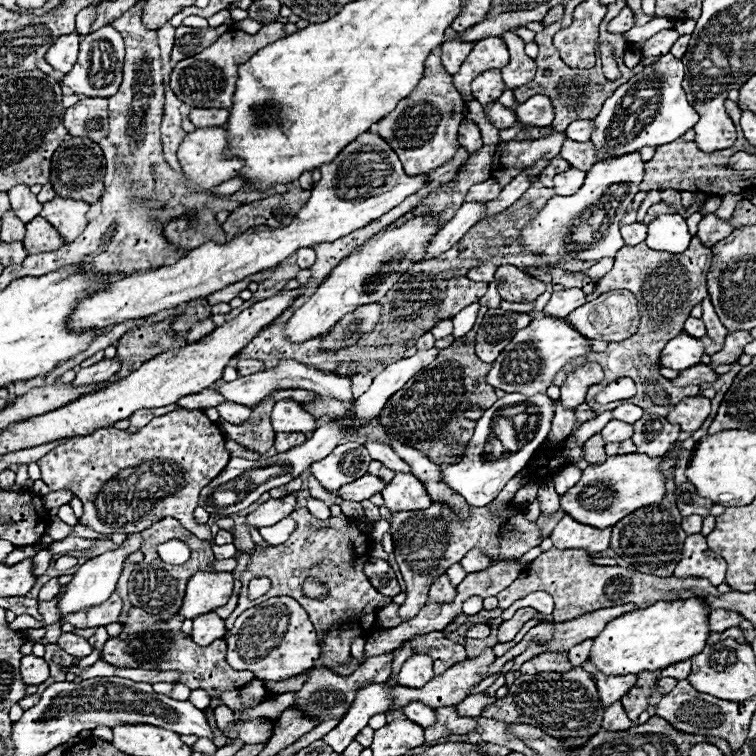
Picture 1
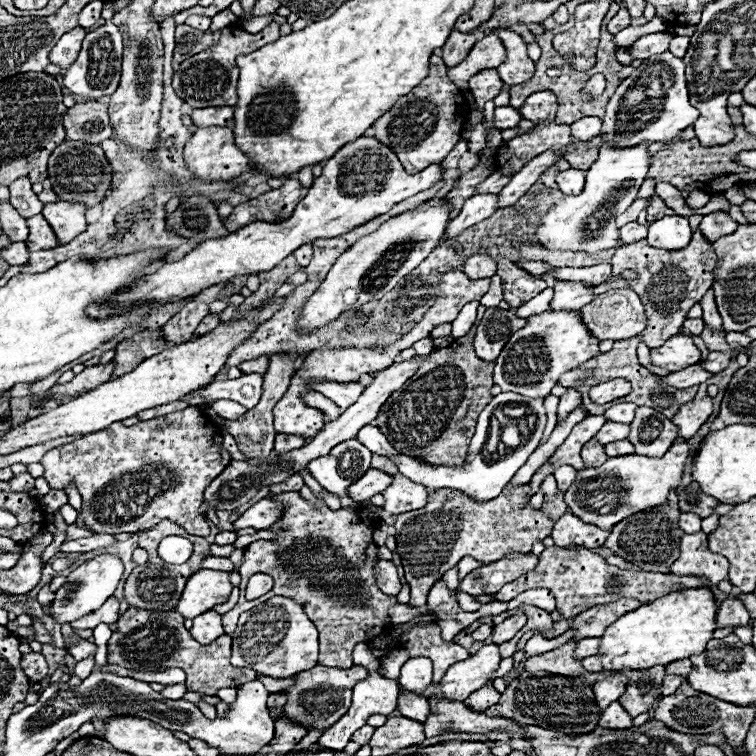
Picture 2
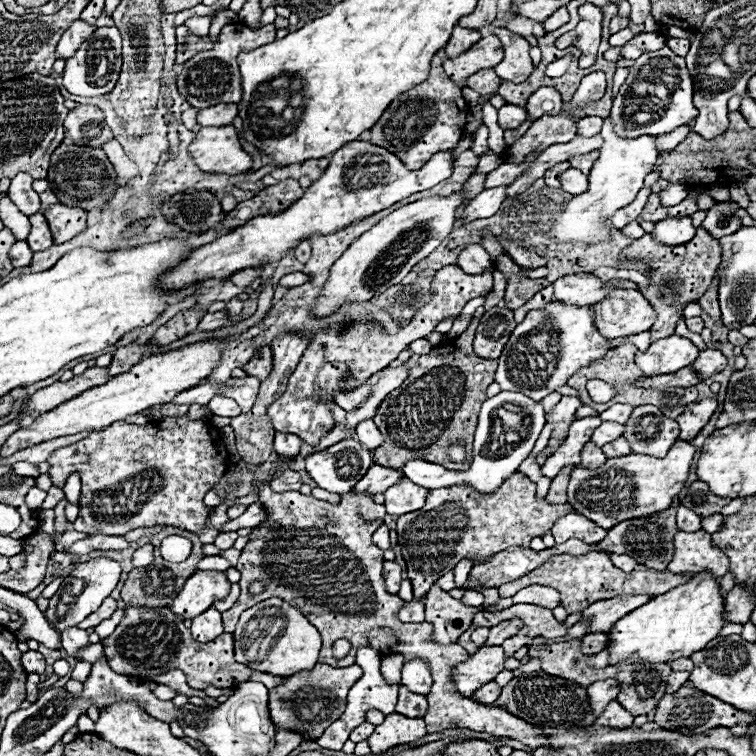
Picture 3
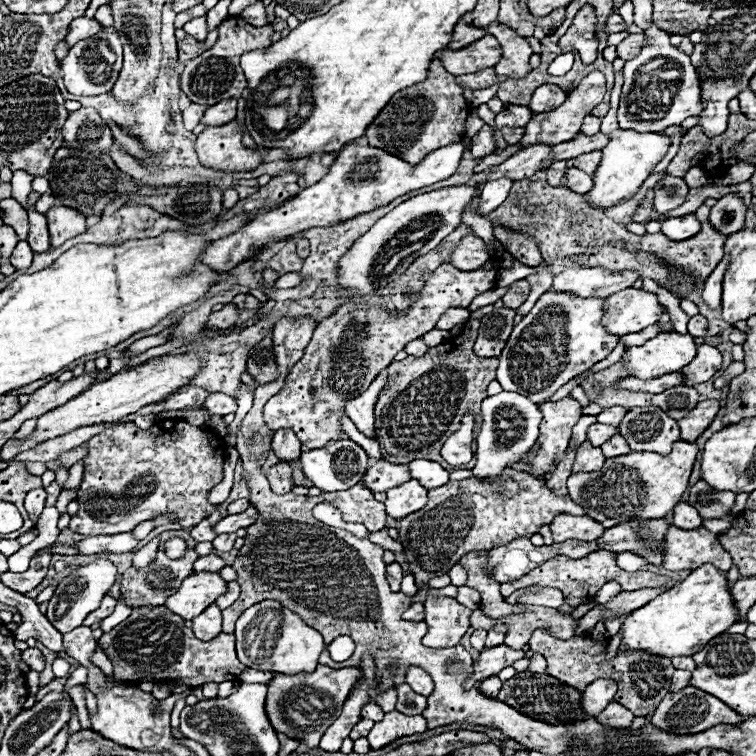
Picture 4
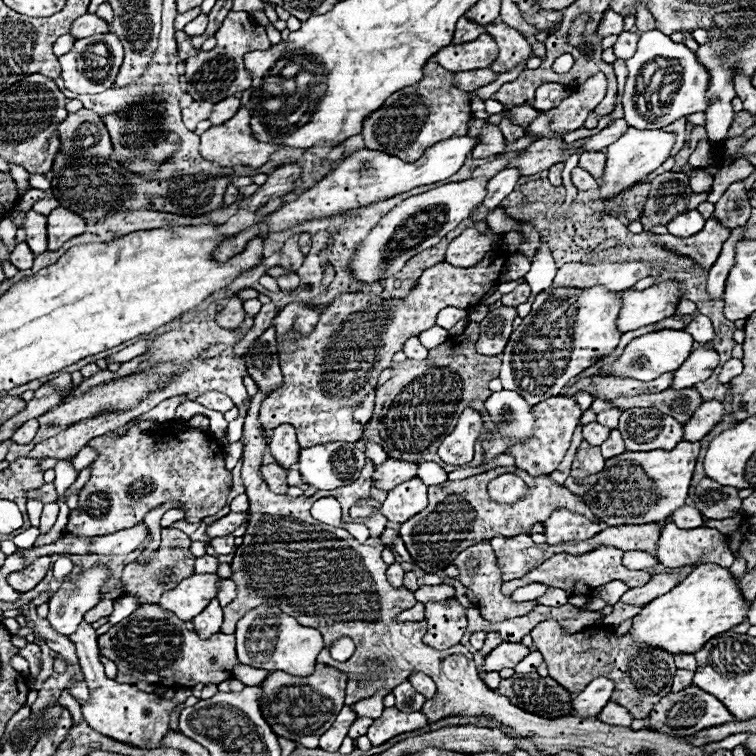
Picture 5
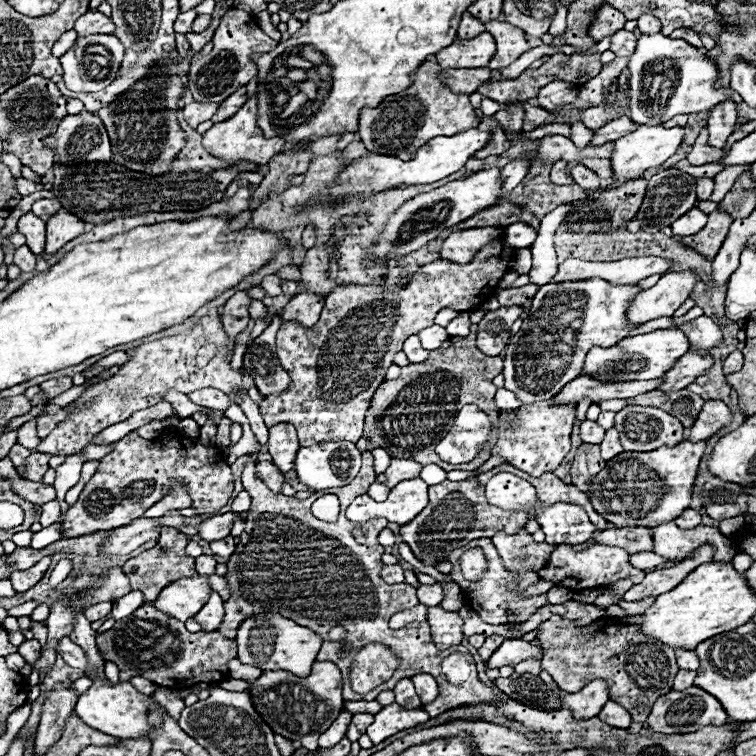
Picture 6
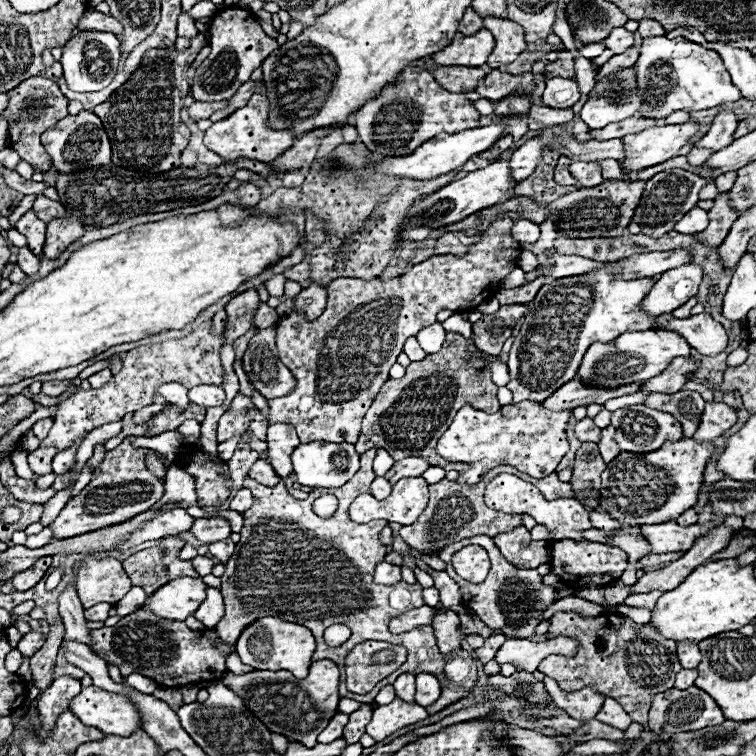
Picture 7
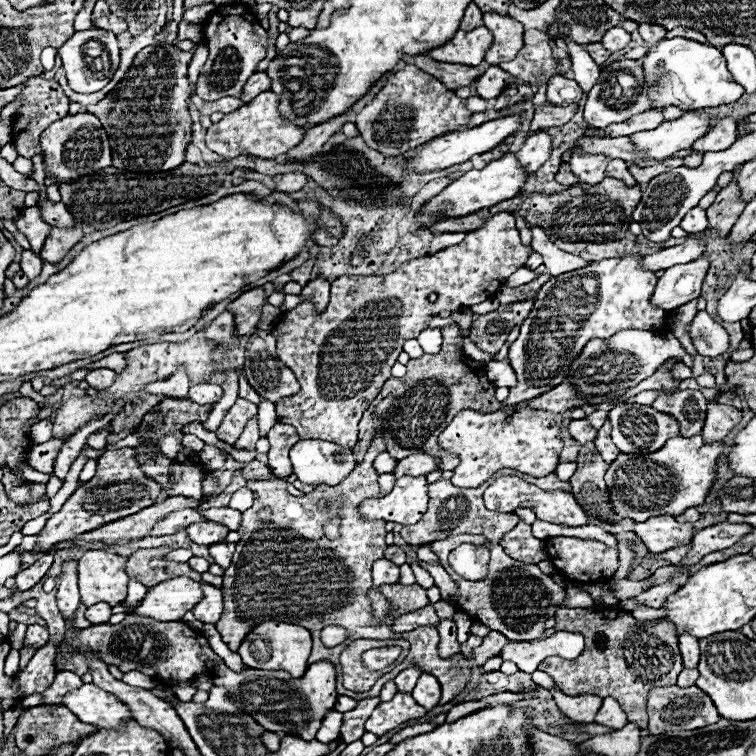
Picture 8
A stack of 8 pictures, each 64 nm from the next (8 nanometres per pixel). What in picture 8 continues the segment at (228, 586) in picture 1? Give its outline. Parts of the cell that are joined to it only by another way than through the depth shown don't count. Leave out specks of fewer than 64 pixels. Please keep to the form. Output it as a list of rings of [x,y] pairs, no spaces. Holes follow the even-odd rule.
[[[178,576],[150,588],[134,614],[148,616],[162,622],[182,620],[188,610],[192,610],[202,600],[202,582],[190,580],[188,576]]]

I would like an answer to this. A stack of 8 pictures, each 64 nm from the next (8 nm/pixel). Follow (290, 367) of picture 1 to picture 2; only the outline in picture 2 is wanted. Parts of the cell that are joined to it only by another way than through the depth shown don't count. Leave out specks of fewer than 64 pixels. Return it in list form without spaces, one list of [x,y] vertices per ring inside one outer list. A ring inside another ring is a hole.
[[[244,374],[236,380],[220,380],[218,378],[212,384],[208,384],[208,388],[188,394],[186,398],[190,398],[190,396],[202,396],[206,400],[228,398],[250,410],[252,406],[258,404],[258,400],[262,396],[262,386],[264,386],[264,374]],[[310,380],[308,386],[320,394],[324,394],[326,398],[330,398],[332,402],[336,402],[340,408],[348,408],[352,406],[358,396],[362,394],[362,386],[356,382],[350,384],[342,384],[342,382],[334,382],[334,380]]]

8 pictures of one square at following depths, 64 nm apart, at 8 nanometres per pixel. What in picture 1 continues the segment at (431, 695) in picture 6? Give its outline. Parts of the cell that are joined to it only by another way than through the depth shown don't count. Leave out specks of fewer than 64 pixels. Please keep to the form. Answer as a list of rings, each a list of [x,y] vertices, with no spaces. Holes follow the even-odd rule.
[[[412,654],[398,672],[398,684],[410,688],[422,688],[428,680],[432,680],[432,658],[428,654]]]

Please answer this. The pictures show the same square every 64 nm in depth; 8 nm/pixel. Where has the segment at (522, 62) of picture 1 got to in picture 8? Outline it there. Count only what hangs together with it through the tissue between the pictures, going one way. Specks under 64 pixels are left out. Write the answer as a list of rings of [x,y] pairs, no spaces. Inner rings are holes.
[[[484,14],[484,26],[494,34],[492,48],[486,52],[486,62],[498,66],[502,62],[510,62],[522,50],[522,34],[524,28],[520,22],[500,16],[500,14]]]

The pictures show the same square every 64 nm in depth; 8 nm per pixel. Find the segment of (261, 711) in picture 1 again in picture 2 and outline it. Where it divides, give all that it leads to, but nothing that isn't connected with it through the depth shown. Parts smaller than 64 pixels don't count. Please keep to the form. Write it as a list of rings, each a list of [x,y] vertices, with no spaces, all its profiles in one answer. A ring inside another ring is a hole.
[[[283,693],[270,694],[267,700],[267,708],[270,716],[277,719],[287,703],[287,695]]]

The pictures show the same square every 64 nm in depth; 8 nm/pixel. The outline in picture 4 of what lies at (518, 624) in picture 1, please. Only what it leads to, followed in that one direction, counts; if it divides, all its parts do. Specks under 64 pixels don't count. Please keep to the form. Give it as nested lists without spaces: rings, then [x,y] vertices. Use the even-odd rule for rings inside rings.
[[[494,626],[488,630],[488,638],[486,638],[486,646],[494,648],[498,644],[504,644],[504,634],[506,634],[506,628],[504,626]]]

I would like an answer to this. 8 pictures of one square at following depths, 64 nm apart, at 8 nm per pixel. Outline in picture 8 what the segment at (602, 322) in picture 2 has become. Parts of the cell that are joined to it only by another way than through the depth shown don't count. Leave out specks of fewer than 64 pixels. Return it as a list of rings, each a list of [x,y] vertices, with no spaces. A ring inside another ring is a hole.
[[[698,258],[688,264],[676,264],[664,270],[662,278],[654,288],[652,304],[656,308],[672,312],[676,306],[686,304],[692,298],[698,298],[708,266],[710,262],[706,258]]]

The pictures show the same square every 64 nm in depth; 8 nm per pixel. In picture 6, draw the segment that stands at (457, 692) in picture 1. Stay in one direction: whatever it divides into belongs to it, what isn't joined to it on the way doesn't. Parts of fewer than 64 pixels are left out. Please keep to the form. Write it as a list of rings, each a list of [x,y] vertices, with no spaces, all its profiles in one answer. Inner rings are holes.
[[[520,638],[516,640],[504,640],[500,648],[488,658],[486,666],[488,668],[502,668],[502,666],[516,666],[518,662],[532,658],[532,656],[542,656],[542,648],[534,646],[530,642],[524,642]]]

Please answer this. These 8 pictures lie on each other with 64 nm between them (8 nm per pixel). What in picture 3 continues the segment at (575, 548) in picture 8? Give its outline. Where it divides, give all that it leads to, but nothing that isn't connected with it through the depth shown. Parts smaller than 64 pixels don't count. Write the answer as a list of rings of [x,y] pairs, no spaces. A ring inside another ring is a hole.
[[[588,552],[582,556],[570,556],[570,554],[558,554],[558,556],[550,556],[540,568],[532,570],[530,574],[502,584],[498,588],[500,598],[512,598],[518,590],[530,586],[530,584],[542,584],[542,586],[550,586],[556,588],[560,592],[560,606],[566,608],[568,614],[574,614],[578,610],[588,608],[594,602],[600,600],[610,600],[618,594],[648,594],[648,596],[660,596],[680,584],[686,584],[692,576],[680,576],[680,574],[672,574],[672,572],[656,572],[656,570],[634,570],[634,572],[622,572],[620,568],[616,568],[610,562],[610,556],[604,552]]]

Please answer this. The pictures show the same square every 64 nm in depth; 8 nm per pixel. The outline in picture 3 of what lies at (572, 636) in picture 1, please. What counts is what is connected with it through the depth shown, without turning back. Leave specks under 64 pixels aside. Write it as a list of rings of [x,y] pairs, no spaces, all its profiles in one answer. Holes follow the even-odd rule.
[[[616,596],[612,600],[602,600],[596,604],[590,604],[582,612],[582,620],[590,618],[588,634],[594,632],[608,632],[620,616],[626,616],[632,612],[632,608],[640,608],[640,604],[646,604],[650,596]]]

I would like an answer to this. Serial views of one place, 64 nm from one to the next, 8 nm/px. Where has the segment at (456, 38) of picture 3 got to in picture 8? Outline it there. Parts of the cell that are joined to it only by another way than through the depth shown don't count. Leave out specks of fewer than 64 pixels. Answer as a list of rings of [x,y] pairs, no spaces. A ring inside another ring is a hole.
[[[472,2],[468,8],[466,8],[466,14],[464,14],[464,18],[462,18],[462,24],[460,24],[460,28],[464,30],[464,32],[468,32],[468,30],[472,30],[472,28],[478,28],[482,24],[482,12],[476,8],[476,4]]]

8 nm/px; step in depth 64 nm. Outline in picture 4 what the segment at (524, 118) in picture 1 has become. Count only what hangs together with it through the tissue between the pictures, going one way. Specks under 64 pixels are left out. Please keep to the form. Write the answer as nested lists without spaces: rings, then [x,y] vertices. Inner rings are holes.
[[[542,84],[532,94],[532,100],[530,100],[528,108],[532,108],[534,114],[550,112],[552,108],[558,108],[564,100],[566,100],[566,94],[558,86],[554,86],[554,84]]]

